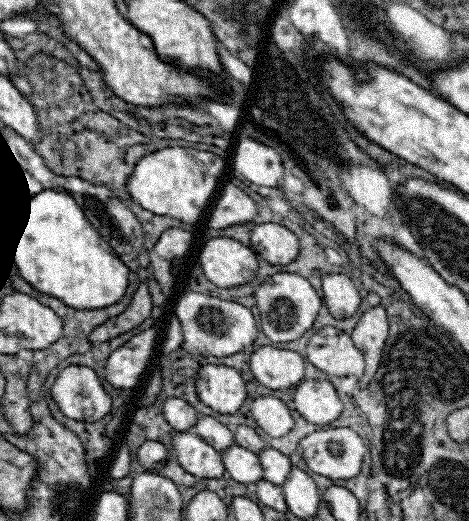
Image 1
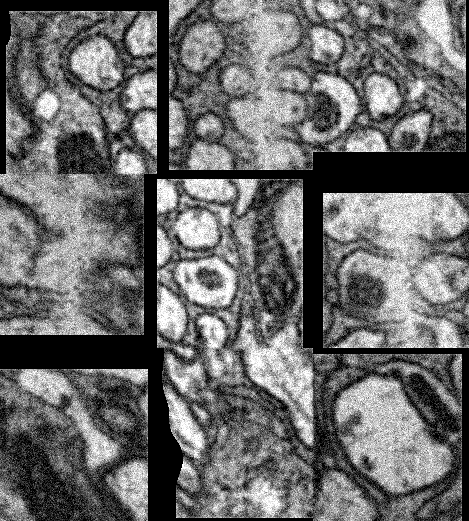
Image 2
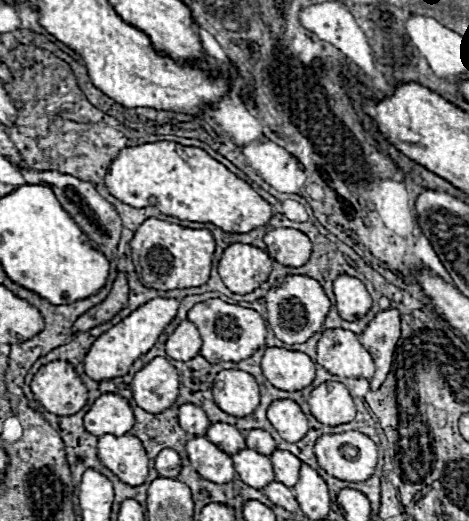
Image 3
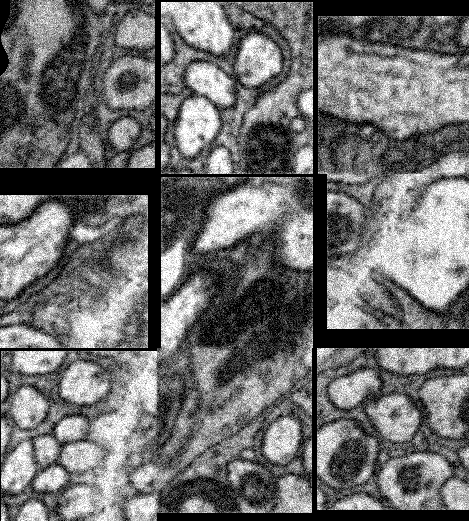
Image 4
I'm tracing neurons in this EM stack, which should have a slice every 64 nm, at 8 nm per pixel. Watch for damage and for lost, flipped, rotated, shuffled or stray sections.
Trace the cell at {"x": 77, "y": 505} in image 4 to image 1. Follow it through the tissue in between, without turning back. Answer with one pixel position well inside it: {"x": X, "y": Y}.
{"x": 250, "y": 516}

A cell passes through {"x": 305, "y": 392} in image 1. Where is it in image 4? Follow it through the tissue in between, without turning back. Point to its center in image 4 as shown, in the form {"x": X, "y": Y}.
{"x": 138, "y": 31}

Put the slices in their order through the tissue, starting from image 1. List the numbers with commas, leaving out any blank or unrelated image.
1, 3, 2, 4

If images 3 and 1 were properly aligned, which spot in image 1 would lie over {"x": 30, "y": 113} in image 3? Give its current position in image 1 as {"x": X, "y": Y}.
{"x": 45, "y": 119}

